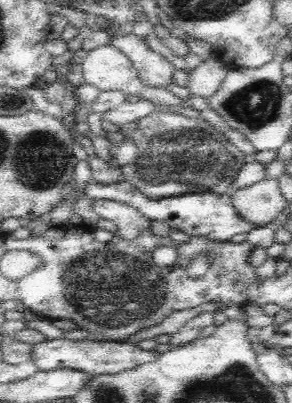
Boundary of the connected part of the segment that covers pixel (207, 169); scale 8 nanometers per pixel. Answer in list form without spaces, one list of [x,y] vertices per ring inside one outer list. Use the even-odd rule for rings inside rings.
[[[161,110],[110,127],[135,145],[137,159],[125,165],[109,164],[120,171],[125,182],[151,199],[207,192],[228,195],[245,163],[243,151],[202,117],[185,117]]]

